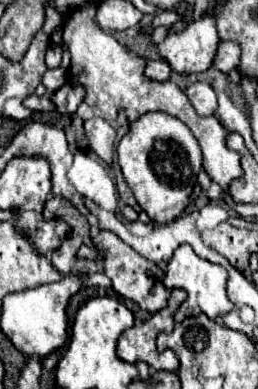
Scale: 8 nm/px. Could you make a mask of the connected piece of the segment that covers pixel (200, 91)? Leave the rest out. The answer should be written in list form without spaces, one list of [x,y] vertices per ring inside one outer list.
[[[194,82],[194,84],[190,84],[186,88],[186,96],[190,98],[190,104],[194,106],[196,114],[200,114],[200,116],[210,116],[218,108],[216,94],[214,94],[212,86],[206,84],[206,82]]]

